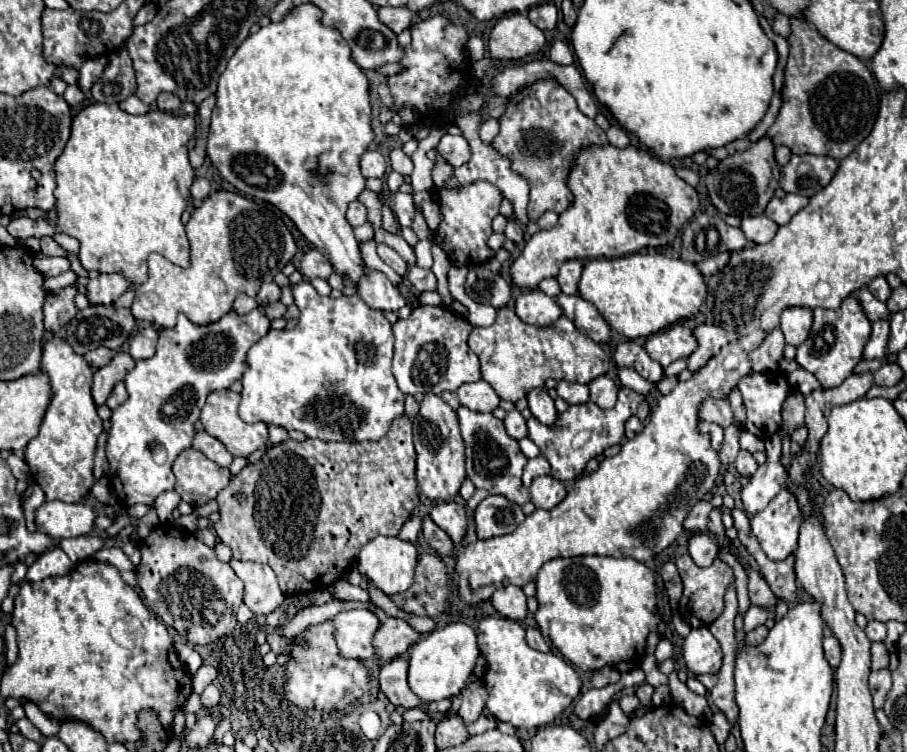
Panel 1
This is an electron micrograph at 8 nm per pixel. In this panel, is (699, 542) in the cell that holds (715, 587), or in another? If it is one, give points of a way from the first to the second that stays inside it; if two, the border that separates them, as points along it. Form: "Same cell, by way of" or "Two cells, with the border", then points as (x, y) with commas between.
Two cells, with the border (689, 554), (692, 556), (694, 563), (698, 567), (703, 568), (710, 567), (717, 557)

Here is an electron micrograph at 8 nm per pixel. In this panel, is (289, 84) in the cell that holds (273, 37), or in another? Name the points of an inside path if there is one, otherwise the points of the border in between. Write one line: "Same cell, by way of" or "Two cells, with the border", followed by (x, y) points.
Same cell, by way of (286, 81)

